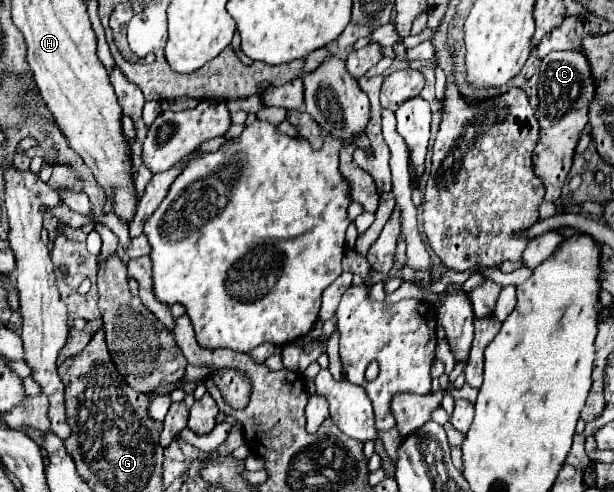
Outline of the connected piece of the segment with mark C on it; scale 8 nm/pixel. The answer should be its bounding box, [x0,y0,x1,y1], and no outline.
[533,52,595,202]

